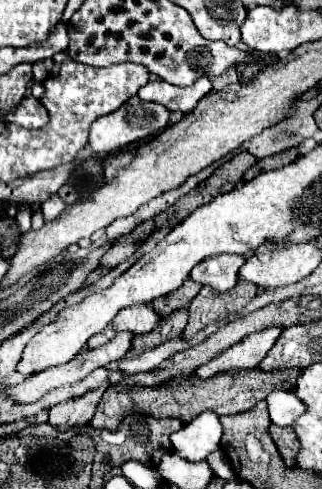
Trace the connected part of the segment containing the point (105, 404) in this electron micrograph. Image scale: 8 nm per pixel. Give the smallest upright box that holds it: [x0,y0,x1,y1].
[90,367,300,431]

